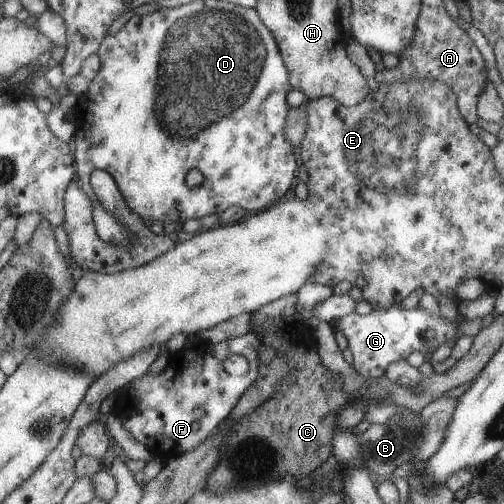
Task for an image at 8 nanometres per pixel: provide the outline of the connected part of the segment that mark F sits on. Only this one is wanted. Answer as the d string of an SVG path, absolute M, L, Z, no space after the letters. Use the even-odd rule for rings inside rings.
M251 331L239 338L227 339L217 344L199 342L191 349L175 352L170 355L169 363L158 374L145 374L118 390L113 414L121 420L131 436L144 444L152 455L172 458L192 451L231 416L247 389L256 382L260 375L259 350L262 344L260 336ZM231 354L242 355L249 362L249 370L244 375L227 374L227 370L223 368L225 358Z

